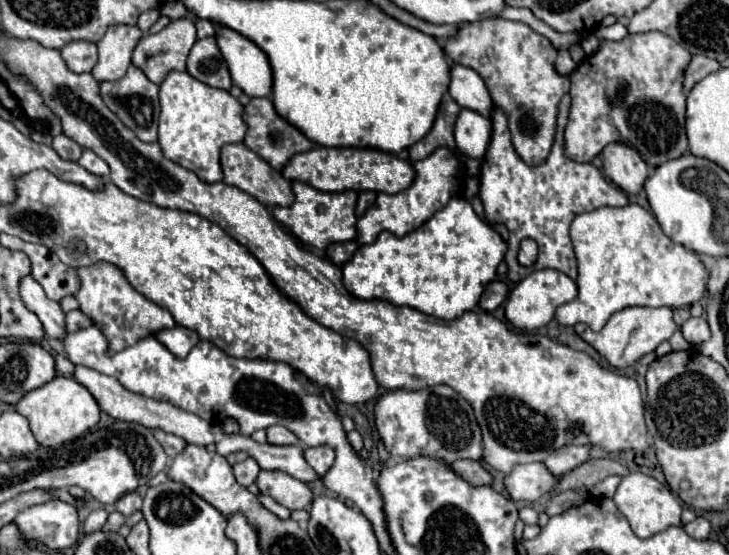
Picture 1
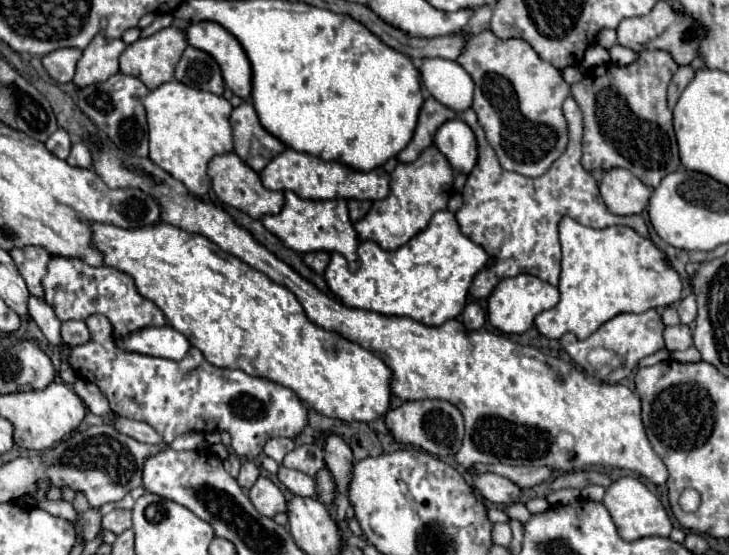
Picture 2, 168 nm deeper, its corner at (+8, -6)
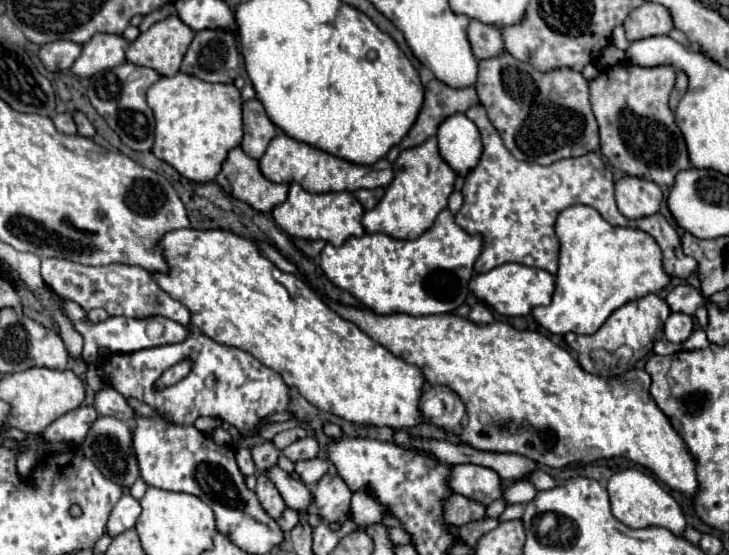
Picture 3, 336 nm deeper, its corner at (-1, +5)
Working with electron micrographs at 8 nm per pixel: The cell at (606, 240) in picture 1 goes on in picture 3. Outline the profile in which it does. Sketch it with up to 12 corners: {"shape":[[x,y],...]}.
{"shape":[[590,206],[556,218],[552,334],[594,334],[668,286],[662,250]]}

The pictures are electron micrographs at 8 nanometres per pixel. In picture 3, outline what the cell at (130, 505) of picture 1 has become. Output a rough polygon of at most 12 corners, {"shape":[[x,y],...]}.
{"shape":[[124,494],[112,508],[106,534],[110,538],[134,528],[142,510]]}

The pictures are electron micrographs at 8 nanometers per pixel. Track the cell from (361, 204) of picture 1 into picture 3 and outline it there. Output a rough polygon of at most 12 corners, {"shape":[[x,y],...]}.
{"shape":[[384,188],[356,190],[354,196],[364,206],[372,210],[384,196]]}

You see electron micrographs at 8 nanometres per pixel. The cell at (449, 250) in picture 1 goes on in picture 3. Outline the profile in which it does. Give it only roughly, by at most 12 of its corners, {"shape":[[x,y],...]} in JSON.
{"shape":[[444,208],[416,240],[330,242],[326,278],[374,314],[464,304],[482,236]]}

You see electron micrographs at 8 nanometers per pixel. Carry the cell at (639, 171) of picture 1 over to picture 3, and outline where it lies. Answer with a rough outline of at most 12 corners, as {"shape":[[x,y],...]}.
{"shape":[[644,178],[616,182],[616,204],[626,218],[660,210],[662,190]]}

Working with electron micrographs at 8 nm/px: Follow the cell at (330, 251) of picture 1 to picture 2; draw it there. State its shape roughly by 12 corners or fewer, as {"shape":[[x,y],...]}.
{"shape":[[327,251],[303,255],[303,261],[323,273],[331,261]]}

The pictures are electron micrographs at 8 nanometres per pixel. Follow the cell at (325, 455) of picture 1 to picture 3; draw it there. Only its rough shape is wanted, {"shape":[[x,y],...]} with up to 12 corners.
{"shape":[[312,436],[282,450],[292,462],[316,458],[318,442]]}

